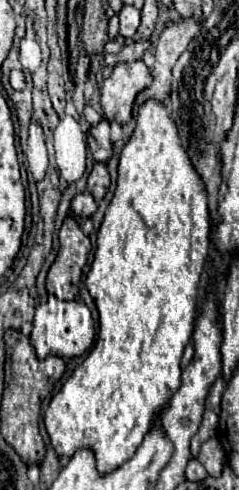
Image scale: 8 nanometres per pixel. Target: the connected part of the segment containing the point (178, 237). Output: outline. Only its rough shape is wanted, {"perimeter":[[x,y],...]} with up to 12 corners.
{"perimeter":[[147,100],[85,280],[57,456],[133,458],[181,386],[207,194]]}

